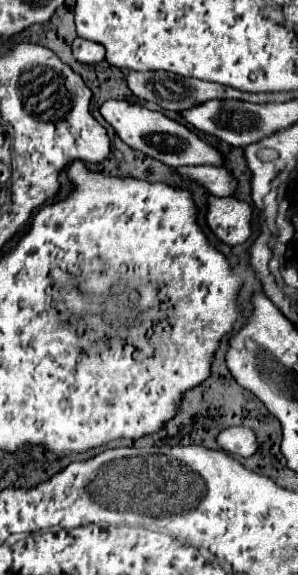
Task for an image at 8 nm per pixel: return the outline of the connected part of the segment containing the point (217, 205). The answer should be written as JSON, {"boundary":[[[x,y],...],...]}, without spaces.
{"boundary":[[[207,198],[207,224],[215,236],[229,244],[241,244],[251,236],[251,208],[235,198]]]}

